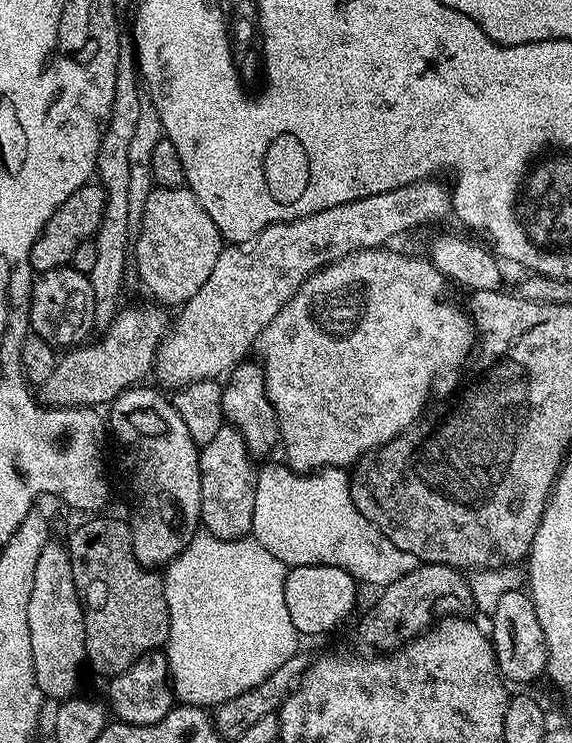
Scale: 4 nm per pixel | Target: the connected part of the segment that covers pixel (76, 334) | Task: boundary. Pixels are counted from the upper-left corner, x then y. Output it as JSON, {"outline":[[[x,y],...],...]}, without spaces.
{"outline":[[[70,266],[55,268],[49,272],[41,272],[33,279],[28,326],[35,335],[41,336],[47,344],[57,350],[67,350],[89,339],[88,331],[95,325],[94,293],[87,275]]]}

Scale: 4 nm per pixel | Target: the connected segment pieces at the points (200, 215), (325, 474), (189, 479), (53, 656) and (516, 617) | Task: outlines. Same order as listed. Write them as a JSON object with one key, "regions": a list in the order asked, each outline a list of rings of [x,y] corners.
{"regions":[[[[153,187],[150,198],[146,198],[140,232],[134,237],[134,252],[135,248],[136,272],[148,287],[152,295],[149,297],[164,306],[183,306],[210,278],[210,270],[214,270],[214,262],[218,262],[222,251],[222,241],[214,218],[206,214],[202,202],[188,187]]],[[[280,464],[262,466],[257,471],[255,494],[278,500],[278,512],[284,516],[308,516],[308,530],[324,530],[330,565],[346,570],[361,585],[377,584],[380,590],[390,582],[398,582],[402,574],[410,574],[410,570],[418,566],[414,554],[398,550],[398,546],[354,506],[351,477],[345,469],[323,468],[319,472],[298,473]]],[[[148,386],[128,388],[119,392],[107,409],[106,424],[112,427],[112,436],[118,447],[124,451],[124,464],[132,475],[132,492],[136,495],[136,513],[130,516],[132,530],[132,553],[144,568],[153,570],[166,566],[197,535],[201,527],[200,495],[200,448],[190,438],[190,430],[182,423],[178,410],[163,391],[155,392]]],[[[56,540],[42,548],[34,570],[33,592],[27,611],[31,654],[34,655],[35,678],[44,696],[54,702],[71,699],[77,693],[85,654],[85,616],[82,598],[74,586],[73,568],[67,549]]],[[[513,590],[502,594],[491,616],[492,649],[496,652],[496,664],[505,681],[513,685],[514,683],[528,684],[531,680],[538,679],[539,676],[543,677],[548,667],[548,651],[546,638],[542,634],[542,626],[538,622],[538,614],[534,610],[531,595],[524,590]]]]}

